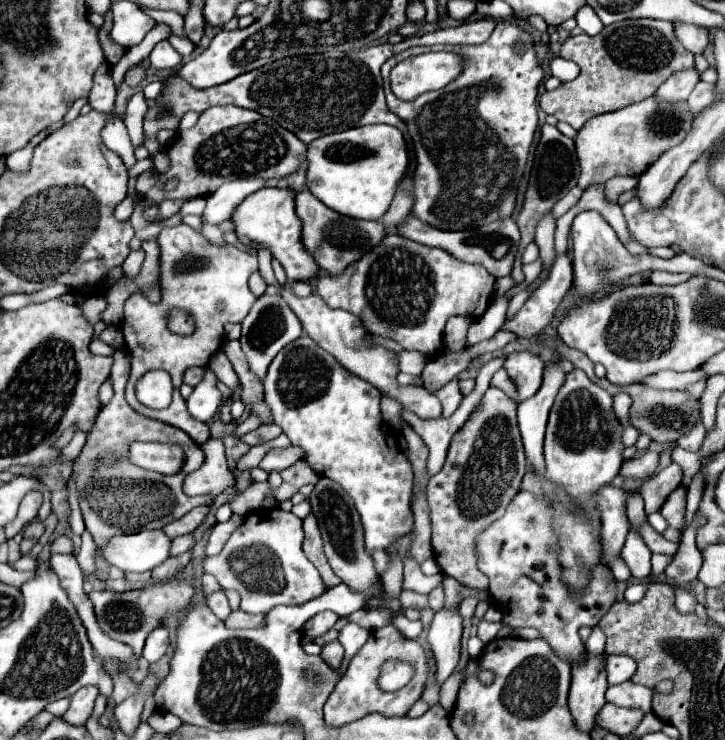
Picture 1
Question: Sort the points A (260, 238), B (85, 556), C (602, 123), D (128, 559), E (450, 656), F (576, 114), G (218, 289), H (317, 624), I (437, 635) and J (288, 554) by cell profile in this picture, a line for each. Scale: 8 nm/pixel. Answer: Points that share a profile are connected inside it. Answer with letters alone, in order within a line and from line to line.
A
B
C
D
E I
F
G
H
J

